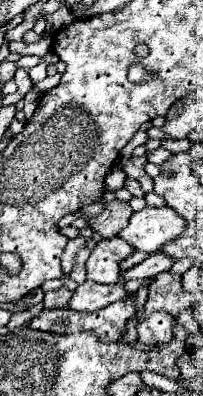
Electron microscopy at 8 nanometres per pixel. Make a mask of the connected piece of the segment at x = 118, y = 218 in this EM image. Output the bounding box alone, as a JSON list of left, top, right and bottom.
[88,201,132,237]

